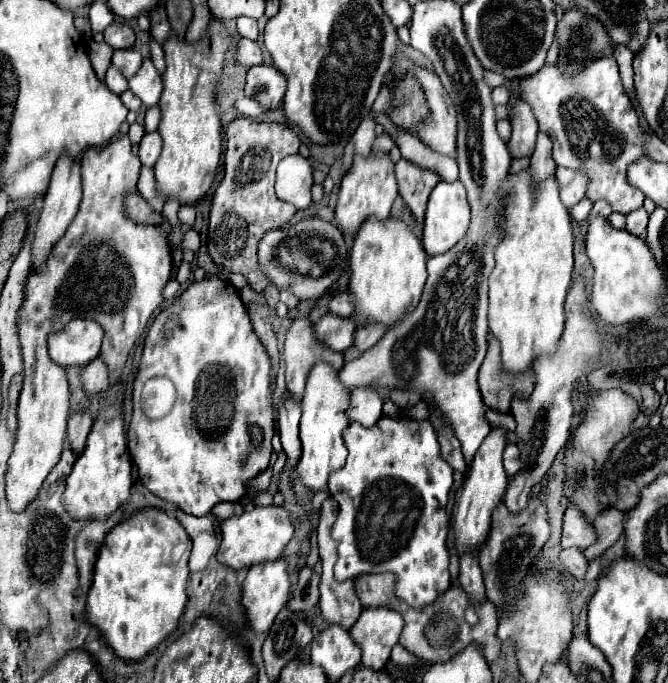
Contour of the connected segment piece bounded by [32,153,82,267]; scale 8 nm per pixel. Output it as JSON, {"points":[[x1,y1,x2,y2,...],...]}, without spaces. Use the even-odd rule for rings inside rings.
{"points":[[62,153,60,159,56,161,56,167,52,171,52,179,48,185,48,191,44,195,44,209,40,213,38,219,38,227,36,227,36,239,32,245,32,265,40,267,44,265,52,245,64,235,64,231,68,229,70,221,74,219,76,211,78,211,78,203,82,197,82,189,80,189,80,165,74,157,70,157,68,153]]}

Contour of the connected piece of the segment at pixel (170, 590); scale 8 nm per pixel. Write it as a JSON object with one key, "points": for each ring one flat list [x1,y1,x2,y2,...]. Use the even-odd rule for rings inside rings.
{"points":[[146,507,136,511,126,521,118,523,104,539,98,559,94,565,94,581,88,593,86,619,94,627,98,627,106,639,106,643,114,649,120,659,138,661,146,653,150,653,156,645,160,645,178,625,178,619,186,605,186,585,188,585,188,551,186,555,176,557,176,547,190,547,190,537,178,519,168,517,164,511,156,507]]}

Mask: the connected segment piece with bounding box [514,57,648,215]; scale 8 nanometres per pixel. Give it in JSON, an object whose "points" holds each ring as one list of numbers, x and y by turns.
{"points":[[612,57,592,61,576,75,568,75,556,65,542,67,534,77,520,83,520,93,514,97,524,99,532,107,540,131,552,139,552,159,556,165,588,173,588,199,604,199,622,215,642,207,644,193,628,183,626,171,632,163,648,157,648,151,640,143,640,119,622,91,618,65]]}

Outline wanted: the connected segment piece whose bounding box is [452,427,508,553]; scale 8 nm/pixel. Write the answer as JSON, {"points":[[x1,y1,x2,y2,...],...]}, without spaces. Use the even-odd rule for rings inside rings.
{"points":[[494,427,488,433,488,437,484,439,484,443,480,445,480,449,476,451,476,457,466,473,466,479,456,489,456,503,452,509,452,529,456,535,456,551,458,553,478,551,488,537,490,515,492,515,494,507,502,501,502,495,508,485,508,475,502,467,502,453,504,453,506,445,508,445,506,429]]}

